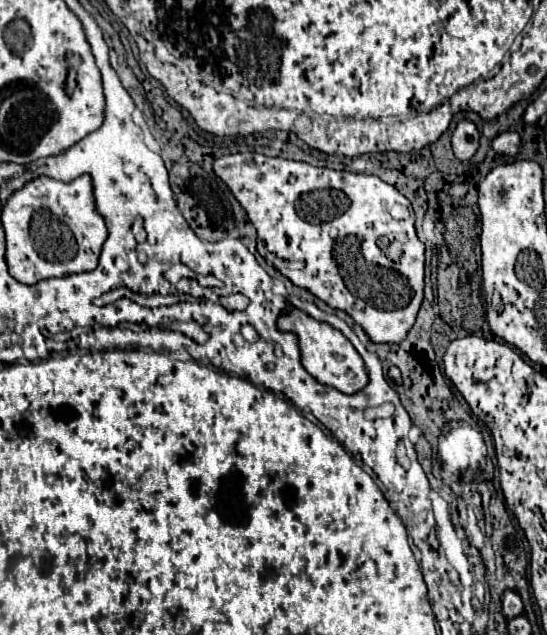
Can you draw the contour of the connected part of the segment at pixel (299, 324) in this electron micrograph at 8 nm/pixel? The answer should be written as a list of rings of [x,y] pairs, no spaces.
[[[288,308],[288,312],[280,316],[278,328],[292,330],[298,334],[302,364],[320,384],[332,386],[344,394],[356,394],[368,384],[368,372],[364,366],[364,360],[356,352],[356,348],[344,338],[342,332],[338,332],[332,326],[326,326],[324,322],[318,322],[318,320],[302,314],[300,310],[294,310],[294,308]]]

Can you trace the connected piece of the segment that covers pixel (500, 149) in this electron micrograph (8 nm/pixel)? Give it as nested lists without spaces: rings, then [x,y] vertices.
[[[504,132],[494,140],[494,152],[496,154],[518,154],[518,150],[522,148],[522,140],[516,132]]]

